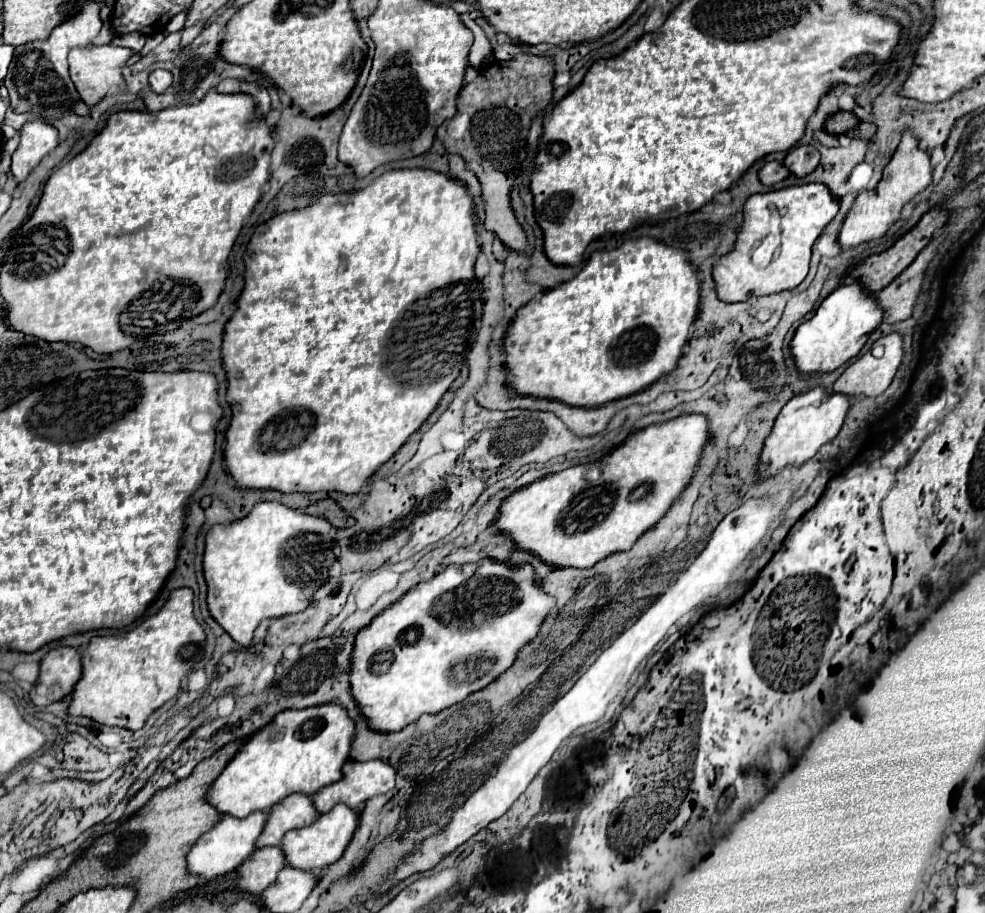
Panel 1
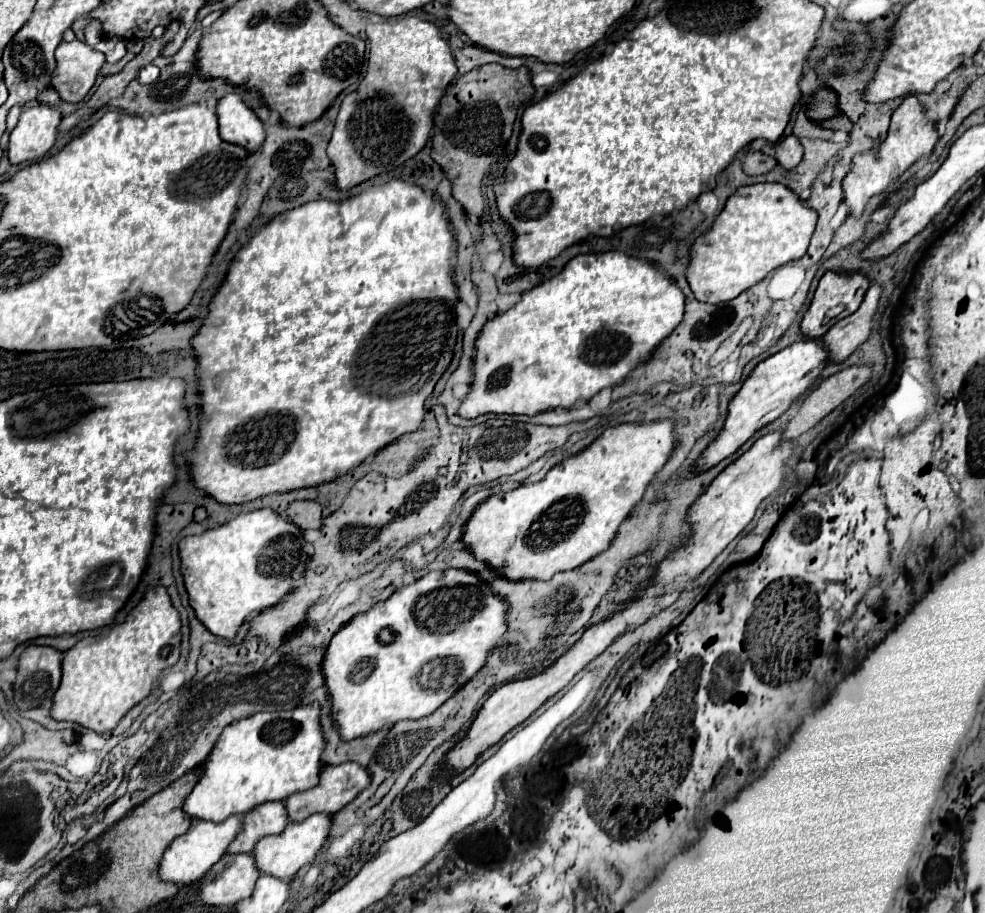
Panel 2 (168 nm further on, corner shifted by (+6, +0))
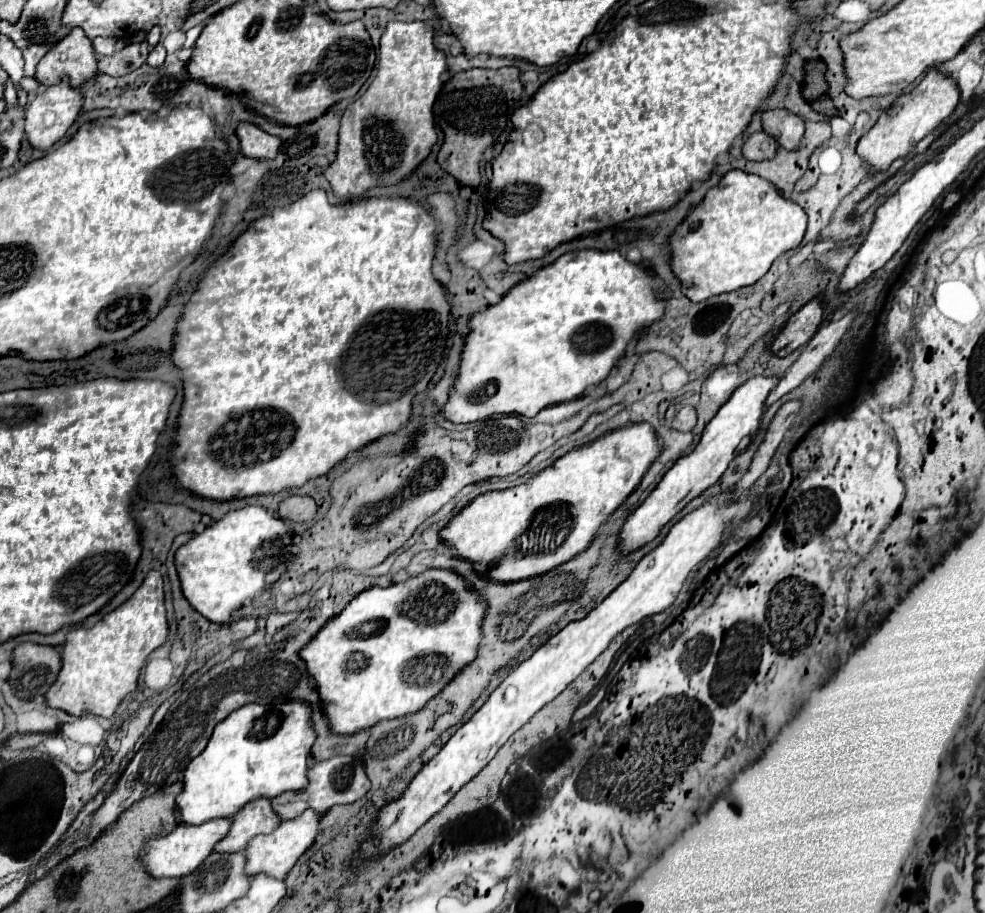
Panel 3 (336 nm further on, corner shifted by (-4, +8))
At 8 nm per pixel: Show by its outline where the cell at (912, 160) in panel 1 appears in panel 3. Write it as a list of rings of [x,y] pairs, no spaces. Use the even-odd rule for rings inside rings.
[[[930,68],[922,82],[908,94],[900,94],[886,112],[880,114],[876,124],[858,140],[858,154],[872,164],[876,172],[886,170],[896,158],[910,154],[918,140],[930,134],[940,122],[952,116],[954,108],[960,102],[960,88],[952,76],[942,74],[936,68]]]

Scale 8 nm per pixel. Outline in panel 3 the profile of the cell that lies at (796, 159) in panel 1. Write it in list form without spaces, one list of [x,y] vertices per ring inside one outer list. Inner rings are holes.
[[[766,110],[762,114],[764,132],[776,138],[776,142],[788,150],[794,150],[804,132],[804,120],[790,110]]]

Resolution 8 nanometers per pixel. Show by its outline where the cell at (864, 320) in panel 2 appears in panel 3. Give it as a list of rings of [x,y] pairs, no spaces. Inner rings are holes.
[[[856,310],[850,312],[850,314],[846,314],[840,320],[828,322],[828,324],[824,324],[824,326],[820,326],[816,330],[816,334],[812,336],[812,340],[804,346],[804,350],[798,356],[798,360],[786,370],[786,374],[780,378],[780,382],[772,388],[770,396],[766,398],[766,408],[770,404],[774,404],[776,400],[780,400],[784,394],[788,394],[794,388],[798,388],[808,376],[812,376],[824,364],[824,360],[838,346],[842,334],[850,328],[854,316],[856,316]]]

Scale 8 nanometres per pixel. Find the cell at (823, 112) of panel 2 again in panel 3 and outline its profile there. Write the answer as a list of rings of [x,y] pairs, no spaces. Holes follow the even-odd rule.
[[[820,58],[806,60],[804,66],[804,82],[802,82],[802,96],[806,100],[816,100],[818,96],[826,94],[826,80],[824,80],[824,62]]]

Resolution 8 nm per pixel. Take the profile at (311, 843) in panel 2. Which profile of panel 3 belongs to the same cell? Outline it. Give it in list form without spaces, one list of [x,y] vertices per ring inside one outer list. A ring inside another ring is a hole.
[[[304,810],[298,818],[288,820],[288,822],[280,822],[274,832],[254,836],[248,842],[246,850],[244,850],[244,856],[246,856],[246,876],[266,874],[266,876],[284,880],[286,874],[296,864],[296,860],[310,848],[310,844],[316,838],[316,832],[318,832],[318,814],[314,814],[314,810]]]

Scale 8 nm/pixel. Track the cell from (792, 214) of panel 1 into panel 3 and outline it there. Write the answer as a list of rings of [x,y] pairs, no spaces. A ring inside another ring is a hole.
[[[730,170],[722,176],[718,186],[706,192],[704,200],[670,234],[670,268],[682,284],[682,294],[692,302],[702,302],[710,296],[746,288],[758,282],[778,256],[794,250],[802,242],[804,232],[806,214],[800,212],[800,208],[796,208],[790,200],[786,200],[772,184],[766,184],[766,180],[754,174]]]

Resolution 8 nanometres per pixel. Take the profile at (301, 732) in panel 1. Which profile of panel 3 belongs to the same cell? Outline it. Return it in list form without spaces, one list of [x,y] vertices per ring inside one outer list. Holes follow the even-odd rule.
[[[294,700],[294,702],[274,704],[274,706],[250,704],[238,708],[220,724],[216,724],[206,748],[196,758],[192,758],[190,764],[184,768],[184,780],[182,780],[184,788],[180,796],[176,796],[180,822],[198,826],[214,818],[232,818],[238,812],[238,808],[242,808],[250,800],[276,798],[290,790],[302,790],[308,784],[306,772],[308,772],[310,748],[314,740],[316,734],[312,730],[308,704]]]

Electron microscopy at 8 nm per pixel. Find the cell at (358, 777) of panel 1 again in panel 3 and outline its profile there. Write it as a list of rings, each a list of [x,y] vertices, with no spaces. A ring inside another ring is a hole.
[[[332,756],[328,760],[316,762],[308,770],[308,786],[300,792],[286,792],[272,800],[272,810],[280,816],[280,820],[290,820],[302,814],[306,808],[312,808],[316,814],[324,814],[334,804],[352,804],[360,800],[370,790],[370,780],[364,772],[360,760],[352,756]]]

